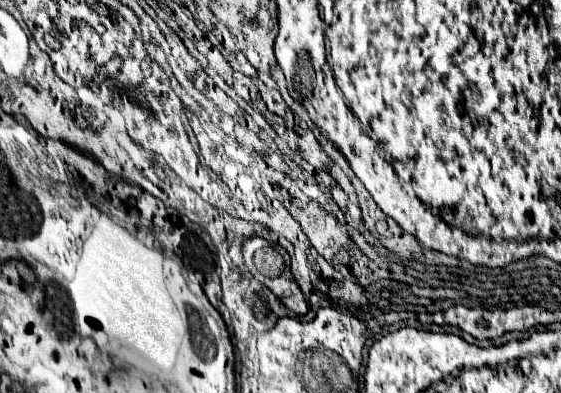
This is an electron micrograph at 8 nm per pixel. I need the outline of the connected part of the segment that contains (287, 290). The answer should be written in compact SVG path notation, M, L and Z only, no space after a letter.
M261 236L245 238L241 244L243 260L249 272L267 286L289 310L303 316L307 304L297 282L289 270L289 254L275 242L267 242Z

